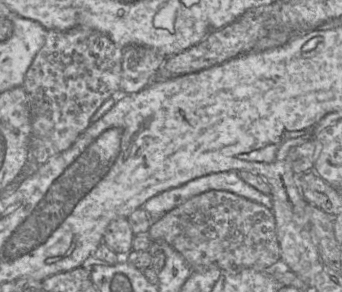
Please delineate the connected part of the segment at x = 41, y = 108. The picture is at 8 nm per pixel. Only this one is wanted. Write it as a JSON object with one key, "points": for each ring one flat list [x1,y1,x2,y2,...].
{"points":[[74,27,67,31,48,30,45,43,38,51,26,72,23,88,27,95,28,107,31,115,30,159,38,165,44,164,49,158,67,150,78,136,91,124,92,115,113,94,119,94,123,48,118,47,106,34,86,27]]}

